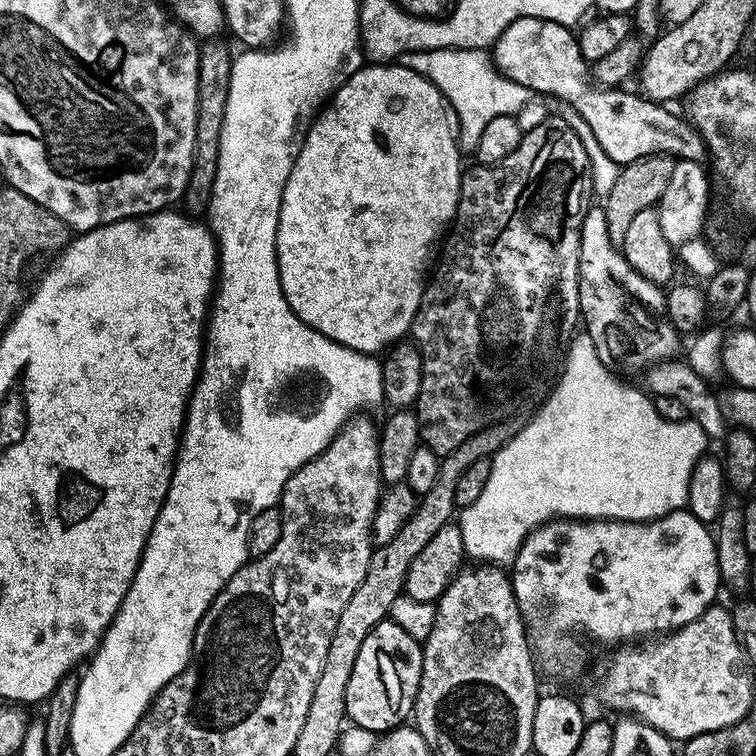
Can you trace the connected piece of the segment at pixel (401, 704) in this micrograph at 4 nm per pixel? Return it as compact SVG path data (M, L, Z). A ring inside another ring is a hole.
M390 618L378 622L366 634L366 642L362 642L362 650L358 650L358 659L354 661L354 674L350 674L350 683L346 685L347 719L357 728L377 734L401 727L416 707L423 657L421 641L410 638L402 626Z

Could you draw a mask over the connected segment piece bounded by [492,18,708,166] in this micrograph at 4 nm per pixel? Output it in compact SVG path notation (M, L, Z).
M520 18L516 19L503 31L503 34L499 36L492 47L492 57L493 63L496 66L497 71L503 73L504 76L510 78L514 82L518 82L519 85L526 86L534 94L540 96L547 96L546 94L552 94L554 97L562 101L562 104L567 104L576 113L581 114L582 118L585 119L590 125L590 130L594 133L594 138L598 139L599 146L602 147L602 150L605 151L611 159L614 160L616 164L621 166L629 164L630 162L637 161L638 158L648 157L648 156L657 156L657 155L668 155L673 158L681 160L690 160L698 161L700 163L705 163L708 157L708 149L705 146L704 140L701 138L701 135L698 134L697 130L691 123L685 120L681 115L680 117L676 116L672 112L668 112L665 108L665 105L658 103L657 101L650 100L648 97L642 95L641 93L634 94L632 92L626 92L624 88L614 87L614 88L599 88L597 85L592 83L590 68L588 61L585 59L584 55L581 52L581 46L579 37L567 26L564 24L550 22L548 19L538 19L538 18Z

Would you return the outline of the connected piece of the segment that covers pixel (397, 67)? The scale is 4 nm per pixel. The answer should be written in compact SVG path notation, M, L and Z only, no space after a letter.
M400 62L369 63L359 68L345 84L341 84L321 107L316 119L309 126L300 153L296 155L296 161L290 170L290 178L286 178L286 186L282 190L276 231L276 265L280 275L280 285L292 313L302 322L306 322L306 326L310 326L315 332L321 332L327 340L346 346L352 352L380 354L397 343L403 337L400 335L403 332L405 335L411 329L412 319L415 318L418 306L424 297L424 285L429 279L430 269L434 264L432 251L435 250L439 240L441 243L442 237L456 219L462 175L460 159L462 153L458 143L458 128L450 115L450 109L438 86L422 74L408 69Z

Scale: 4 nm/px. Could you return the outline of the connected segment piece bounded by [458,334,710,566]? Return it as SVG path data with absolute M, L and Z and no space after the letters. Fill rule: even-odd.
M576 334L569 340L572 341L568 344L568 357L564 360L560 381L553 386L552 393L544 400L544 405L533 414L532 421L529 424L525 423L515 438L506 442L506 446L502 446L497 450L495 456L491 457L490 479L487 480L486 486L482 489L482 494L478 494L478 499L459 513L458 527L462 534L464 554L469 561L483 562L493 566L511 565L512 561L516 559L524 539L541 524L546 524L557 518L569 520L657 520L659 516L681 511L688 503L690 474L694 470L695 464L705 455L706 449L704 447L709 447L710 444L702 426L698 426L698 422L694 422L691 418L678 422L666 422L662 418L662 414L658 414L655 399L647 391L641 390L639 392L638 389L623 384L619 380L621 377L614 374L613 369L605 366L602 358L598 358L598 350L594 350L594 338L590 338L586 334Z

